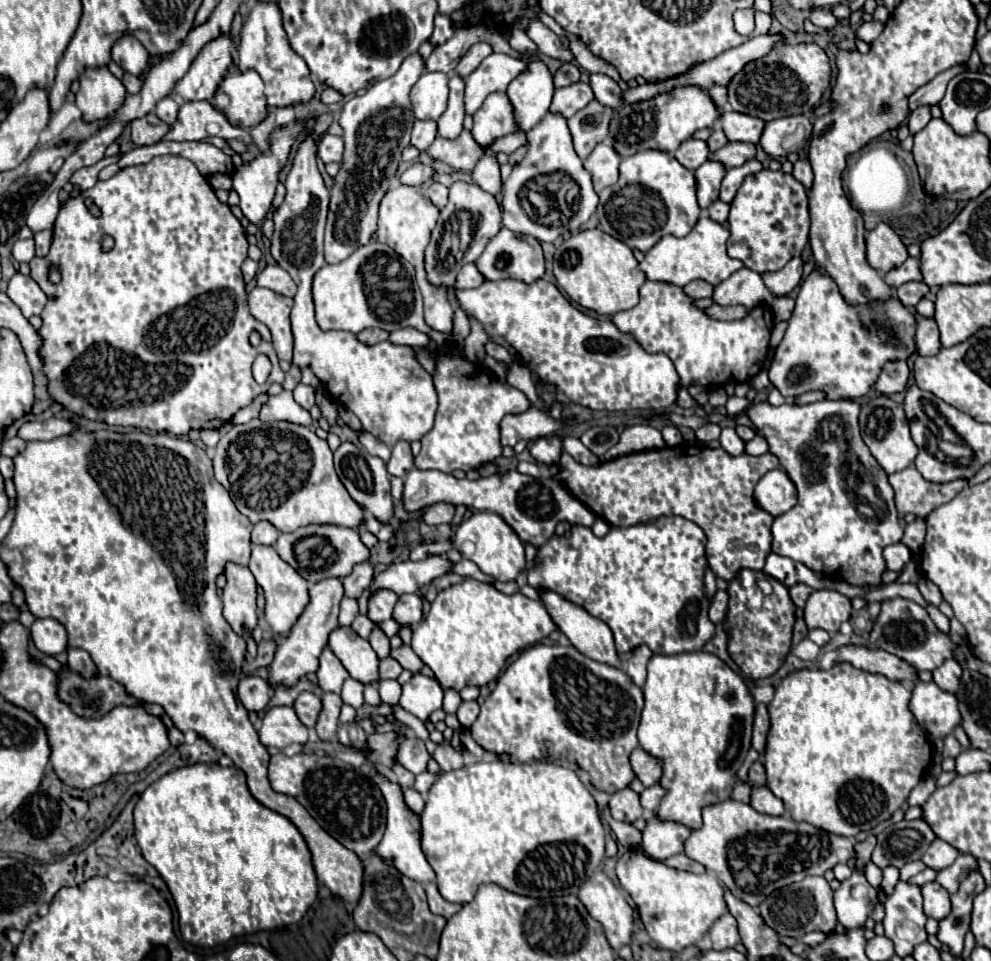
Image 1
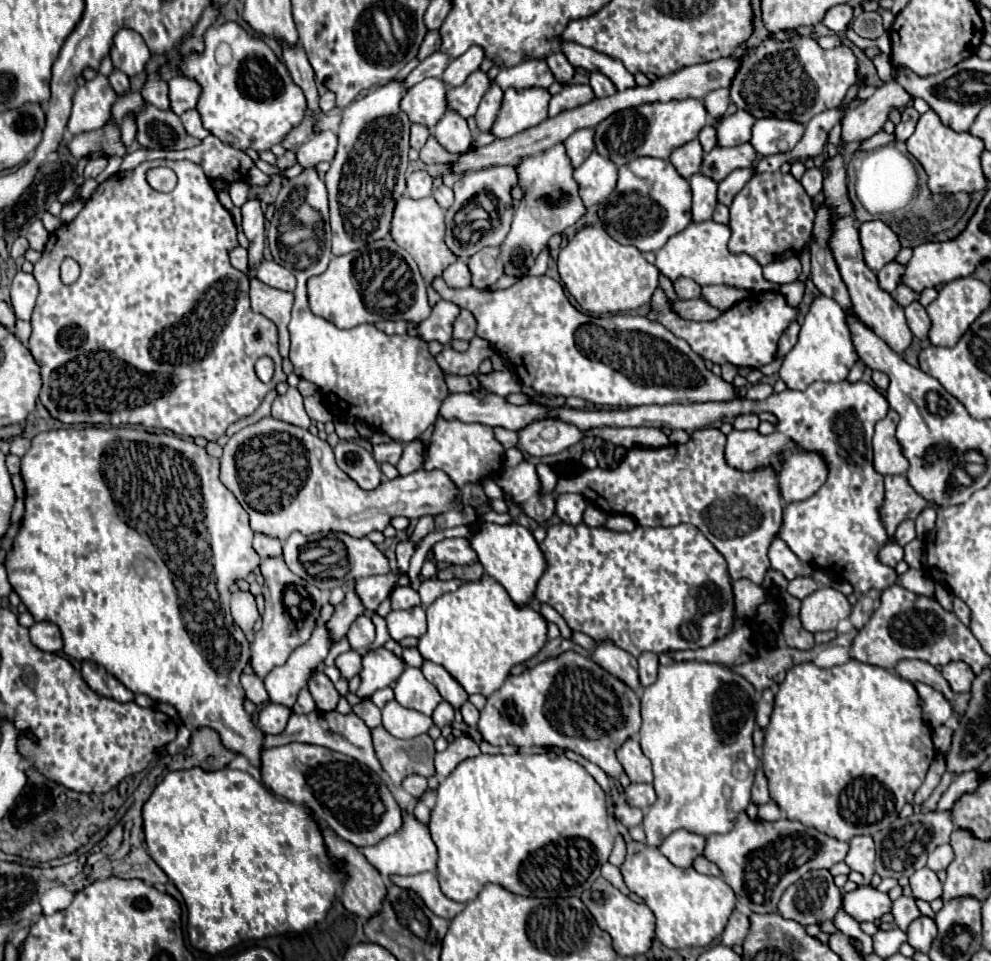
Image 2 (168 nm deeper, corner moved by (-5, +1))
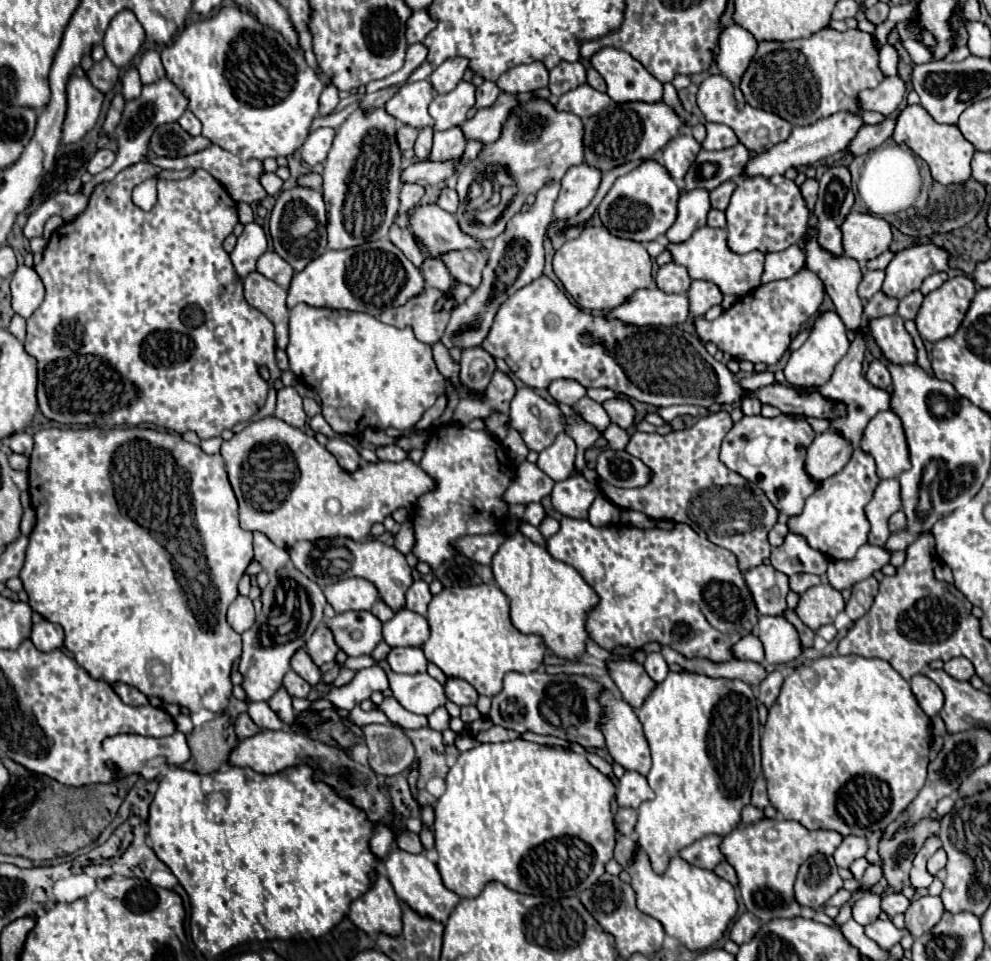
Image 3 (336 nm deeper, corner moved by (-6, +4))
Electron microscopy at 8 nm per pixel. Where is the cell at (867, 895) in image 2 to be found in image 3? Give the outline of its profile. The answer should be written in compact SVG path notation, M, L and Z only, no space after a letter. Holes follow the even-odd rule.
M889 894L889 896L885 896L883 900L881 900L881 910L889 916L889 918L893 918L895 914L901 914L901 912L905 912L907 908L909 908L909 900L903 896L903 894Z

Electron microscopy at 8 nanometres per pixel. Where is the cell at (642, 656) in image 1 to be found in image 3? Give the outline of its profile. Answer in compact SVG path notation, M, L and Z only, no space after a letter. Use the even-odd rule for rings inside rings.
M659 652L647 654L643 666L645 666L647 674L651 676L651 680L655 680L655 682L665 680L665 676L667 676L667 672L669 672L669 670L667 670L667 662L665 662L665 658L663 658Z

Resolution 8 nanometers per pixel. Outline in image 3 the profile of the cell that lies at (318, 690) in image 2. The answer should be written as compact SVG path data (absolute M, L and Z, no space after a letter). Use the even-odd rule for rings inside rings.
M303 648L295 652L295 656L293 656L293 660L291 660L291 668L293 668L309 686L317 686L317 684L321 682L321 678L323 678L319 666L311 660L311 656L309 656Z

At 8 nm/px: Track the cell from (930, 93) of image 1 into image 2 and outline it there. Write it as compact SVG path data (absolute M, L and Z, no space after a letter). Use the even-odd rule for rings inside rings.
M894 81L878 87L878 91L860 107L848 111L842 119L842 133L840 141L862 141L872 137L874 133L882 131L884 121L888 119L888 113L892 107L900 109L906 105L912 97Z

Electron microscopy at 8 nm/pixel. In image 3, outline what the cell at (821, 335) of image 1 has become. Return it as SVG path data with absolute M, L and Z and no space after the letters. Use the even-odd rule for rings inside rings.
M835 310L819 312L819 316L815 318L811 334L805 340L805 344L789 356L789 362L787 362L785 370L783 370L785 378L795 388L823 384L825 380L829 380L829 376L833 374L833 368L847 354L847 350L849 350L849 338L847 338L847 330L845 330L845 324L841 322L839 314Z

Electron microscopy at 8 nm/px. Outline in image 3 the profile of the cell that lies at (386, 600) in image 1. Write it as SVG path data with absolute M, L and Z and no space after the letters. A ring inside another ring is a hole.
M417 580L411 584L411 588L405 594L405 608L417 612L417 614L427 614L427 604L431 600L429 584L425 580Z

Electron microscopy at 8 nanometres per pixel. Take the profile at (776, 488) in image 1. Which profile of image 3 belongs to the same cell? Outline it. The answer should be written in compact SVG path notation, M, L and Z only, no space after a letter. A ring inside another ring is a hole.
M827 430L815 436L811 446L807 448L805 472L813 482L823 482L847 464L851 452L853 448L849 448L849 442L843 436L837 436L837 432Z

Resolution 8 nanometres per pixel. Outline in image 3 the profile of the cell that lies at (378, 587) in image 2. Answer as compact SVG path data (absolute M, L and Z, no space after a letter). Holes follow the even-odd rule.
M349 578L325 588L327 602L335 608L335 612L347 610L369 610L373 602L379 598L379 590L369 580Z

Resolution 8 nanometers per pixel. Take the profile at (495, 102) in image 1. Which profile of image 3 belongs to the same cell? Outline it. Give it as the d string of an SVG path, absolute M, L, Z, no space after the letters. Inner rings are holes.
M485 80L485 82L477 88L477 102L475 102L475 108L481 110L481 108L491 106L491 104L497 100L499 94L501 94L501 90L497 88L497 84Z

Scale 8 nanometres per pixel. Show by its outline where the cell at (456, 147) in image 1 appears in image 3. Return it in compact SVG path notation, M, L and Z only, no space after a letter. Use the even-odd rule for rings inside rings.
M423 128L415 142L415 156L419 156L419 160L427 160L431 156L431 146L433 146L433 128Z

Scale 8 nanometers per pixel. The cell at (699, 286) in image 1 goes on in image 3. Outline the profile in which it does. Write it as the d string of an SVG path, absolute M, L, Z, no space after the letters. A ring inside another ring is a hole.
M673 262L659 268L655 282L657 282L657 288L661 288L663 292L677 292L677 294L685 294L691 286L687 268Z

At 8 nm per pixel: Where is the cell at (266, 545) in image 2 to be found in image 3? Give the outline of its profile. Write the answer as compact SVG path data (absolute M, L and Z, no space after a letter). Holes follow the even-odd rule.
M253 532L253 548L255 548L255 560L269 572L277 572L279 568L283 568L289 562L289 554L287 550L275 546L265 534L261 532Z

